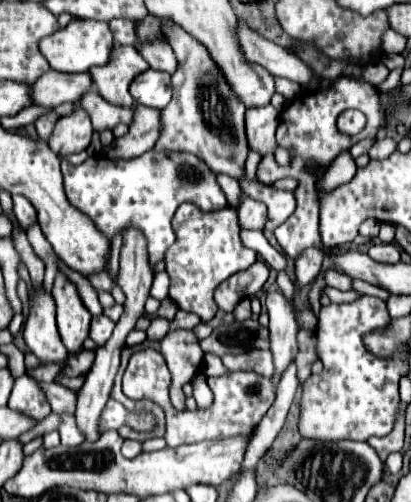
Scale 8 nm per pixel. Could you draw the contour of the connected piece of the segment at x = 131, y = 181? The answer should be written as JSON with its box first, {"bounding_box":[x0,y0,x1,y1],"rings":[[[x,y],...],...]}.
{"bounding_box":[61,150,229,266],"rings":[[[151,150],[141,158],[125,162],[109,162],[103,156],[91,156],[79,166],[69,164],[63,158],[61,170],[65,178],[65,194],[71,206],[87,214],[107,238],[113,238],[115,232],[123,234],[129,226],[143,230],[149,242],[151,266],[163,260],[165,250],[173,244],[175,234],[171,230],[171,218],[179,204],[191,202],[201,210],[223,210],[229,206],[221,186],[217,186],[215,174],[193,154],[159,154]]]}

